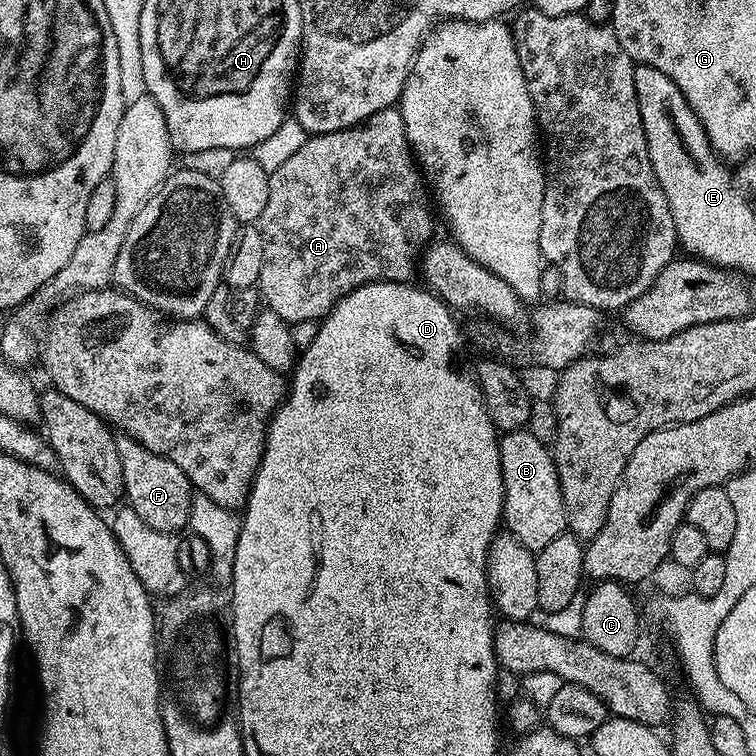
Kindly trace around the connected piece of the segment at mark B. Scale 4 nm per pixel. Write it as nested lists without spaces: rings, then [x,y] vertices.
[[[520,428],[517,432],[506,432],[499,437],[500,442],[500,465],[502,466],[502,486],[504,487],[504,514],[502,517],[503,527],[507,535],[512,536],[526,550],[532,553],[542,551],[554,538],[565,535],[568,527],[566,518],[566,506],[562,502],[562,486],[558,482],[558,470],[552,461],[549,445],[544,444],[534,434],[530,434],[527,428]]]

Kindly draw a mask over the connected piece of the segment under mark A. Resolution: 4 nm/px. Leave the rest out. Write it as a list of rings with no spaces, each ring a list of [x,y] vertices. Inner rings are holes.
[[[393,106],[386,110],[378,110],[378,114],[374,114],[369,120],[364,121],[363,124],[357,124],[354,128],[343,128],[321,136],[309,135],[301,148],[294,150],[294,154],[290,154],[290,158],[286,158],[286,162],[282,162],[278,170],[270,173],[268,181],[270,182],[270,198],[266,198],[266,210],[262,210],[258,221],[262,234],[262,274],[258,291],[267,311],[278,314],[288,321],[289,325],[307,320],[317,322],[323,320],[340,299],[358,286],[378,282],[406,284],[413,279],[412,275],[414,277],[417,275],[418,261],[433,239],[432,212],[434,216],[434,208],[430,203],[430,192],[426,187],[425,177],[409,149],[406,126],[402,122],[399,107]]]

